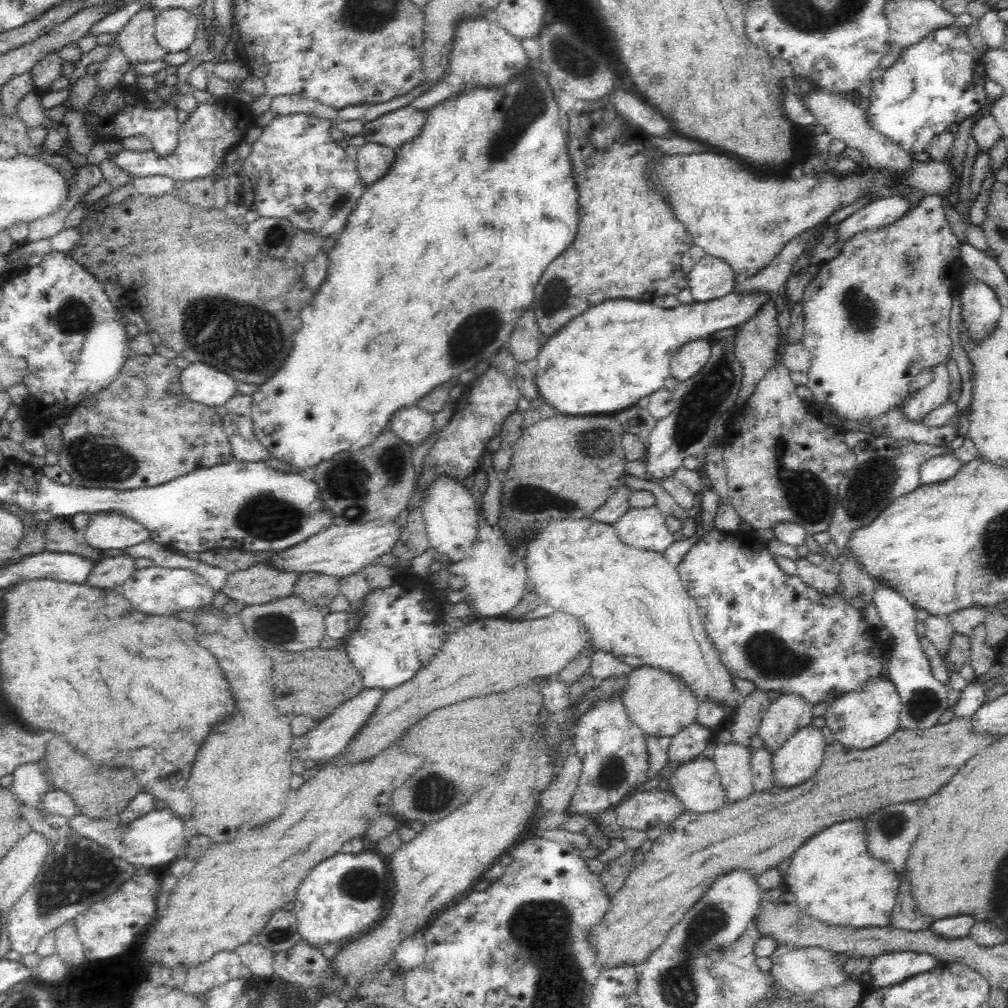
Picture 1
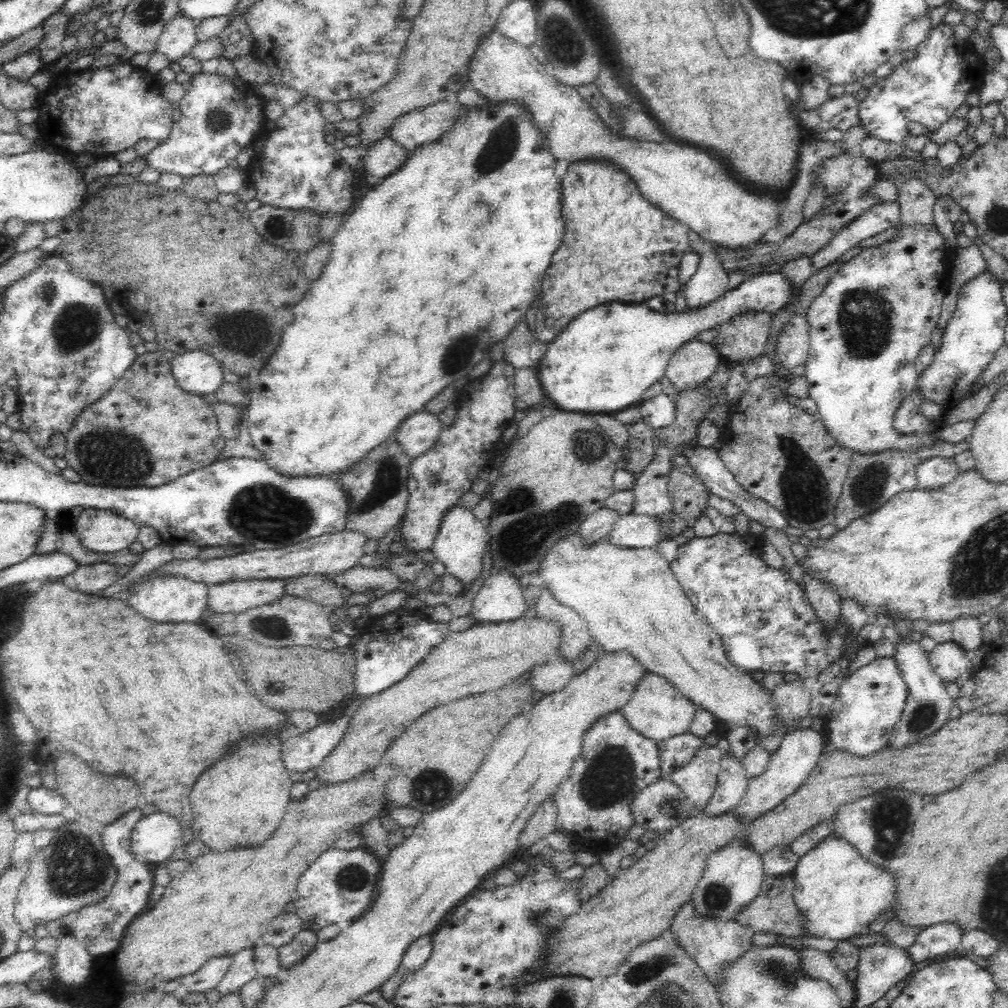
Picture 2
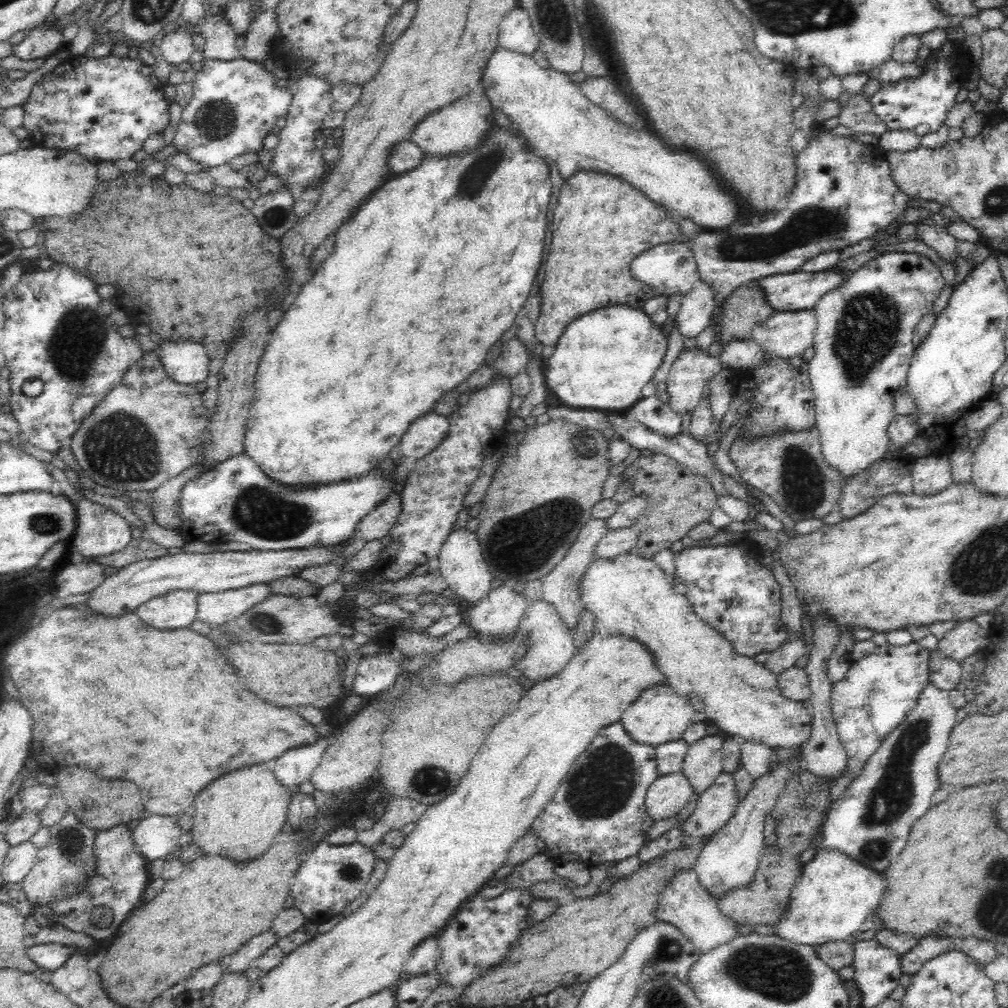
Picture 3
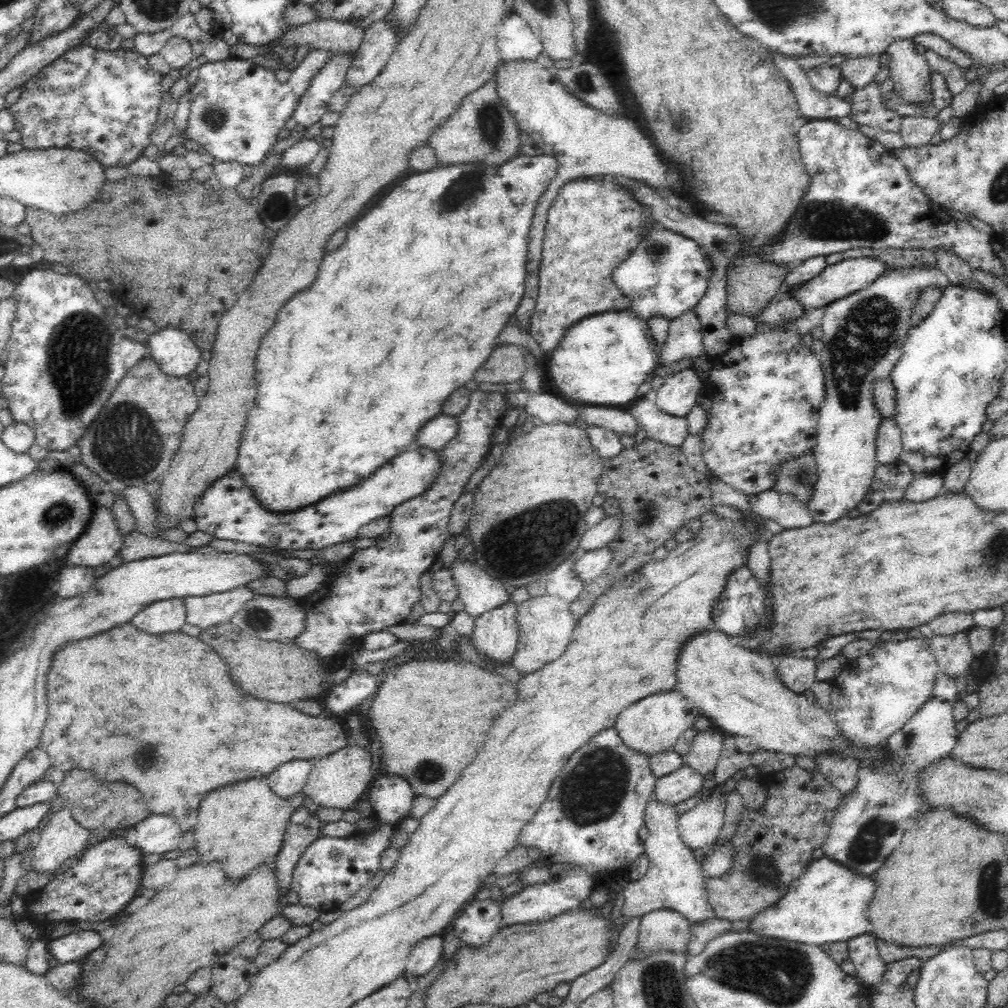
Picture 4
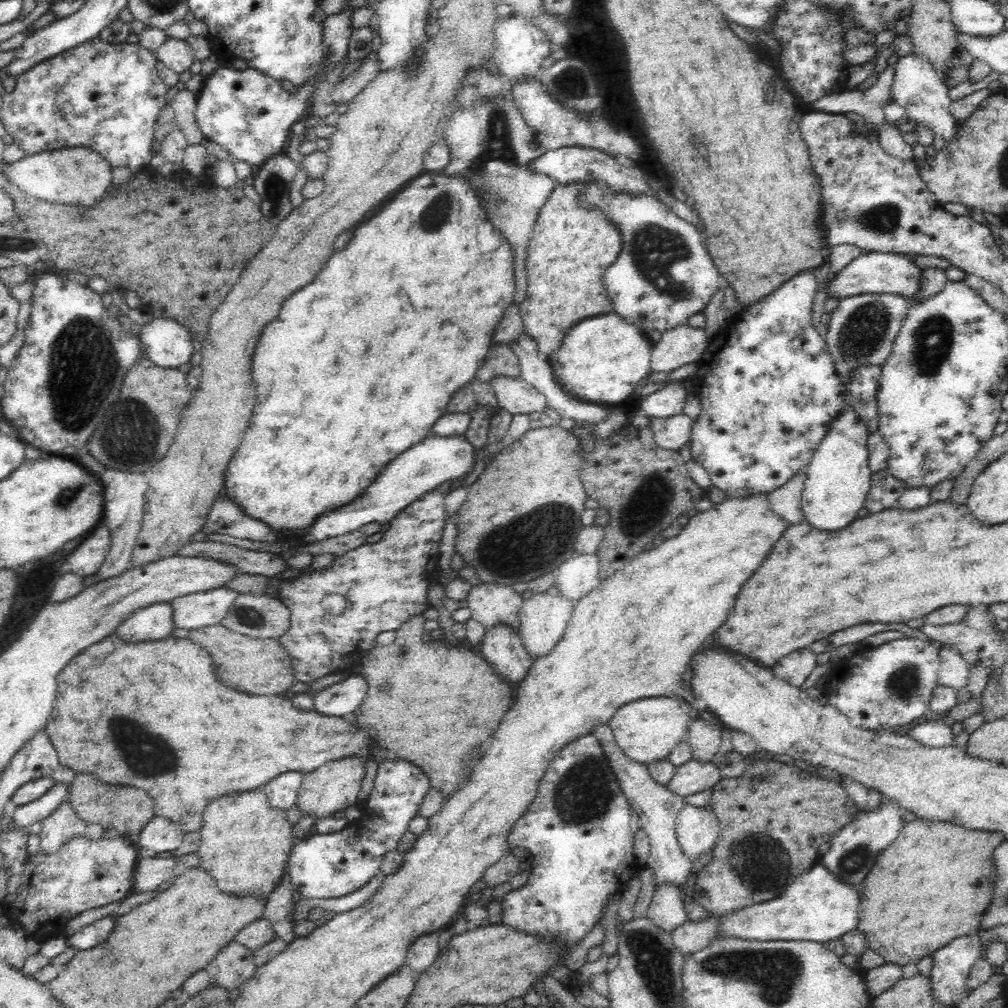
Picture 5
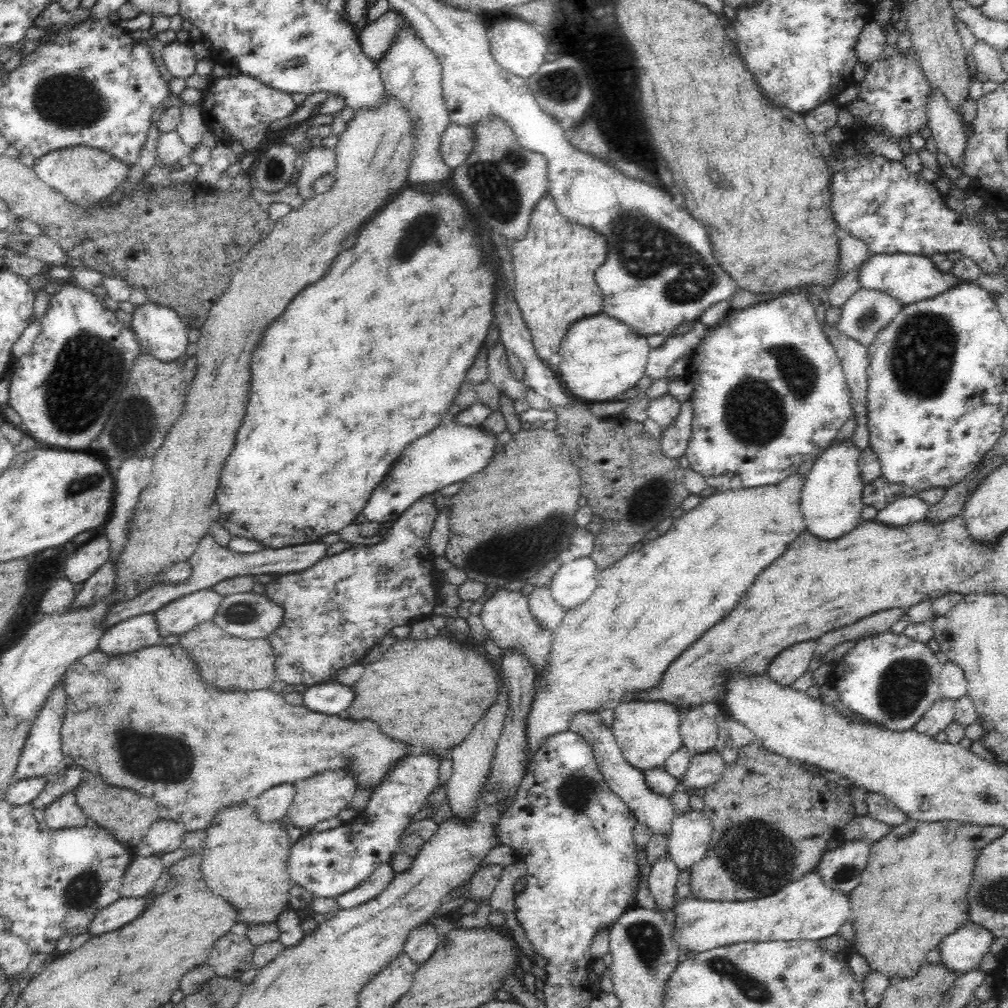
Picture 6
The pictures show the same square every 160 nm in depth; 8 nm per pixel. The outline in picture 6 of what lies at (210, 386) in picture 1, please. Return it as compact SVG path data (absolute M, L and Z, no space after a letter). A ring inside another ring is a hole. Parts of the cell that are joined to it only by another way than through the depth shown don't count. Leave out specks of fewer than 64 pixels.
M147 301L132 313L131 329L141 352L162 362L185 358L188 326L172 307Z

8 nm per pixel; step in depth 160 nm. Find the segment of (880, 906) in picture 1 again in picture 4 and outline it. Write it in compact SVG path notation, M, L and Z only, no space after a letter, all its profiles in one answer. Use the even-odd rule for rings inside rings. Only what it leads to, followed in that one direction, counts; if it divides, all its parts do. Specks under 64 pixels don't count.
M822 857L813 860L802 876L790 883L786 894L770 908L762 910L754 918L750 918L748 932L754 932L759 936L778 938L783 941L800 942L808 945L821 945L826 942L847 942L852 938L868 932L870 934L870 920L866 918L866 908L870 904L870 898L874 896L876 884L872 878L864 878L860 874L850 872L848 868L840 865L830 857Z

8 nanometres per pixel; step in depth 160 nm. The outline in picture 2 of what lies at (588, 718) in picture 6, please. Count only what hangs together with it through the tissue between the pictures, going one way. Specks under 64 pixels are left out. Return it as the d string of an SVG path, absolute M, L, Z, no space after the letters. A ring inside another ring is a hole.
M690 898L678 910L674 922L668 928L667 935L680 941L680 945L690 955L690 958L693 958L694 962L702 969L712 986L716 987L720 984L722 968L728 962L734 962L738 956L742 956L752 946L752 937L755 935L755 930L742 926L736 920L718 920L717 918L706 918L697 914Z

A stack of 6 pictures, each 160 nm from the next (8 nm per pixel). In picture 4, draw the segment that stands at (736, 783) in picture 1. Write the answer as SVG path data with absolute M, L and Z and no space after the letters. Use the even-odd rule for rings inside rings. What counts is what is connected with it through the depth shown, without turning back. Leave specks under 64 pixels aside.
M716 786L713 795L679 816L677 829L681 839L693 850L714 843L725 821L727 786Z

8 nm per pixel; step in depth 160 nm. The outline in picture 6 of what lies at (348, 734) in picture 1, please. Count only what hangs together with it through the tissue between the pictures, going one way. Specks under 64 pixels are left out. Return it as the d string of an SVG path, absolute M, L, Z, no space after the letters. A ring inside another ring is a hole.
M280 784L280 786L266 790L264 794L260 794L256 798L254 803L258 819L265 823L282 820L290 808L294 796L295 786L293 784Z

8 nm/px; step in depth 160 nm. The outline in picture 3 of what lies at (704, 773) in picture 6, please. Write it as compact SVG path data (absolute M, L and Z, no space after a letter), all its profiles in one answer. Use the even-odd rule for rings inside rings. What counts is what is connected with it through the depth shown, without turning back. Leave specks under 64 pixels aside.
M681 772L660 775L646 794L646 814L654 821L676 817L693 794L694 788Z

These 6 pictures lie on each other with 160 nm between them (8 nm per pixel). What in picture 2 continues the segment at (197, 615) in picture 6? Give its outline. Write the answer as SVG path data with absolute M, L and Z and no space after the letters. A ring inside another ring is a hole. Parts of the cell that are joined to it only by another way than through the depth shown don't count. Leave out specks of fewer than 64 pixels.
M236 579L212 585L208 588L206 609L211 610L212 614L240 614L282 598L285 594L284 584L284 579Z

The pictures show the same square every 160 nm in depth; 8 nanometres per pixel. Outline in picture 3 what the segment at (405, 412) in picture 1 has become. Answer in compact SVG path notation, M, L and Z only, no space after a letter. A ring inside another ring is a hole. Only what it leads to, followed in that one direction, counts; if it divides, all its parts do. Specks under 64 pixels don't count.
M434 412L422 415L406 429L396 452L400 456L422 458L439 446L448 429L449 417Z

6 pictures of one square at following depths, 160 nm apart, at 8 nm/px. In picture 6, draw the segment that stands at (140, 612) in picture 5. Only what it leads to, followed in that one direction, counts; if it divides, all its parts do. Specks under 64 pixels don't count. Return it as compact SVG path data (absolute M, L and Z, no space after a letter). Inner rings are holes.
M154 613L127 618L111 626L98 640L98 649L109 656L132 654L161 643Z

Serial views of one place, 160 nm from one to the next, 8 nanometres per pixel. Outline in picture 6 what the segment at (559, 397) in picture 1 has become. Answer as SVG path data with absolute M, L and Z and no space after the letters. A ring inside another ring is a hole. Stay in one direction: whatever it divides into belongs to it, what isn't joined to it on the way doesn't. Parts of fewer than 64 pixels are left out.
M871 254L857 270L861 288L866 290L880 290L897 298L904 305L915 304L922 300L934 298L938 294L965 282L956 278L951 272L942 272L935 265L931 257L913 254ZM594 314L572 324L558 350L561 361L556 373L563 388L576 400L616 401L626 390L635 389L632 386L645 375L650 349L646 337L634 332L627 324L608 318L606 314Z

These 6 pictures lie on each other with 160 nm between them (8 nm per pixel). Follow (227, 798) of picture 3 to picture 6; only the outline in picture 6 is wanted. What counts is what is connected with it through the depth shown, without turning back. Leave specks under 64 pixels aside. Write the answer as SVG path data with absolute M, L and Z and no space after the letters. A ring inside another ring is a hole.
M244 801L243 803L227 806L217 812L207 832L201 855L200 876L206 880L208 888L228 901L234 908L238 909L238 923L242 927L264 923L274 923L278 915L289 906L289 892L292 886L289 877L288 857L293 843L288 837L282 820L274 820L265 823L258 819L255 801Z

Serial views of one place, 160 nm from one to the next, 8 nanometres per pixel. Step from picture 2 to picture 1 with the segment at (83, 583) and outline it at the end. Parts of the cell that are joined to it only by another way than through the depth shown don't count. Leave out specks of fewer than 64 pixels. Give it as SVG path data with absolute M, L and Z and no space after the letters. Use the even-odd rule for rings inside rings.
M130 555L102 557L98 559L90 574L86 576L86 584L99 589L115 589L120 587L136 572L135 558Z

